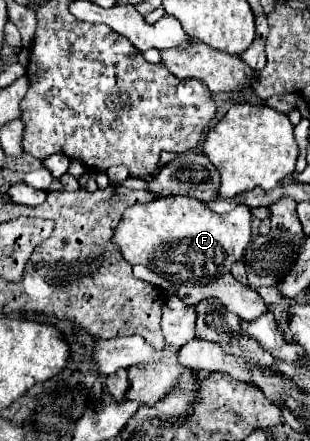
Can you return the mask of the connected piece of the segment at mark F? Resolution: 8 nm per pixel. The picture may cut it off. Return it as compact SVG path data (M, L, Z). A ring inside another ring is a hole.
M171 195L129 207L115 229L113 243L119 245L131 265L141 263L173 283L209 285L231 273L231 267L241 261L251 241L251 219L247 205L237 205L229 215L219 215L197 199Z

